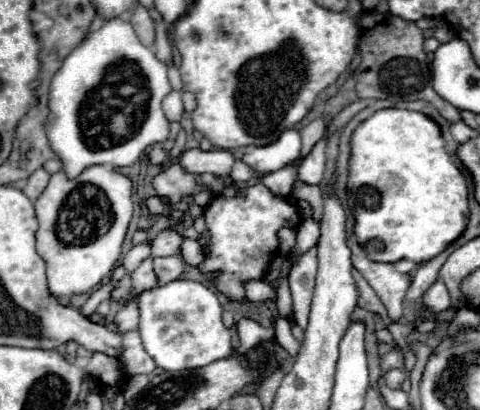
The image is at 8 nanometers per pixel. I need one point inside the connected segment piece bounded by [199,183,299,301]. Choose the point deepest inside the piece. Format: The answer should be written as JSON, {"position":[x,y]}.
{"position":[243,230]}

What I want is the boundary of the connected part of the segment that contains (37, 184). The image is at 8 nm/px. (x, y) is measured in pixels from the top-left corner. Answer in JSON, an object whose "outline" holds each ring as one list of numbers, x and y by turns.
{"outline":[[37,169,37,171,27,179,27,185,23,187,23,193,27,195,27,199,35,201,35,199,43,193,43,189,47,187,47,183,49,183,49,173,47,173,45,169]]}

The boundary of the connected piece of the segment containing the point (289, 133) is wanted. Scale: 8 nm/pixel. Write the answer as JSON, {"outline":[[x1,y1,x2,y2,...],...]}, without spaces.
{"outline":[[287,129,275,143,267,147,247,147,243,163,247,163,255,177,279,171,301,155,301,131]]}

